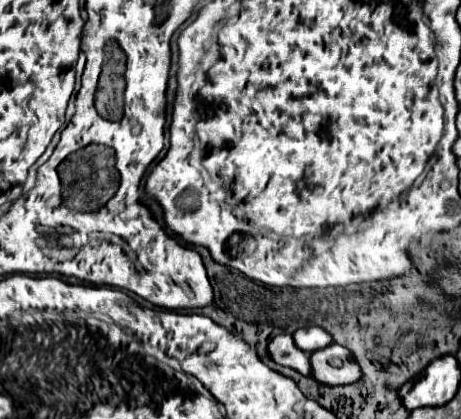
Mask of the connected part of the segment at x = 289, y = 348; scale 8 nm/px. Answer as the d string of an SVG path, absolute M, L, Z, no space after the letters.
M280 334L276 336L270 346L270 356L282 364L282 366L290 366L294 370L298 370L300 374L304 376L310 376L312 374L312 364L310 364L310 354L300 350L296 344L294 344L294 338L290 334Z

